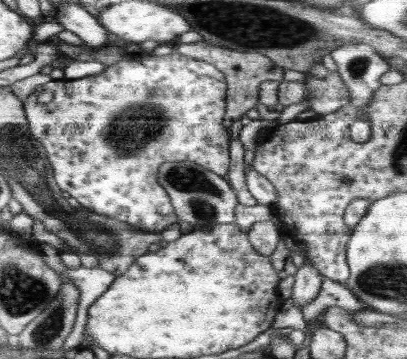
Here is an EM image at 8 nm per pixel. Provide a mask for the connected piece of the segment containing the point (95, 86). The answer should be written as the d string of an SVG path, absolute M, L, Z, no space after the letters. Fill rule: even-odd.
M175 50L165 56L156 56L152 52L142 51L138 54L128 53L128 57L124 57L118 63L106 67L98 75L88 75L88 77L82 77L82 79L72 79L72 81L63 78L59 81L53 80L49 83L44 83L44 85L38 85L32 95L23 103L23 109L27 117L30 136L34 137L44 147L46 157L48 157L49 163L53 168L56 185L62 191L69 193L70 197L78 200L81 207L83 206L88 211L91 210L103 216L114 217L119 222L130 223L132 227L138 230L156 232L164 231L166 227L178 221L166 190L162 185L158 185L158 180L156 179L160 166L168 162L192 160L208 169L208 171L216 173L216 175L224 177L229 171L229 131L222 125L226 111L226 91L223 74L214 65L180 55ZM44 92L52 93L54 96L50 103L40 103L38 101L38 96Z

